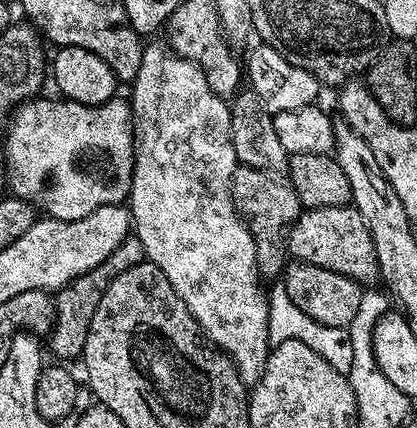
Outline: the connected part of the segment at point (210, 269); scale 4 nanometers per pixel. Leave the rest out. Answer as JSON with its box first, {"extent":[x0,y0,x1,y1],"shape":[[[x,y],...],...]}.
{"extent":[127,42,271,389],"shape":[[[150,42],[143,53],[143,62],[139,65],[139,73],[135,76],[131,84],[133,99],[131,98],[131,118],[135,124],[135,154],[132,156],[133,164],[133,184],[129,187],[129,197],[127,208],[131,216],[131,227],[135,232],[135,237],[143,245],[145,258],[150,263],[154,263],[171,281],[175,293],[187,305],[187,309],[195,317],[195,321],[201,326],[206,339],[217,348],[224,351],[233,364],[237,366],[239,377],[245,382],[246,388],[251,389],[263,377],[265,362],[271,350],[269,334],[267,333],[267,313],[269,312],[269,301],[266,288],[261,288],[263,276],[257,269],[257,258],[255,257],[255,241],[253,234],[249,231],[249,226],[245,220],[238,215],[233,204],[233,174],[238,167],[235,155],[235,145],[232,144],[232,113],[230,104],[222,96],[213,92],[212,85],[207,81],[205,70],[199,65],[192,63],[190,59],[184,59],[181,55],[175,55],[169,50],[164,42]]]}

